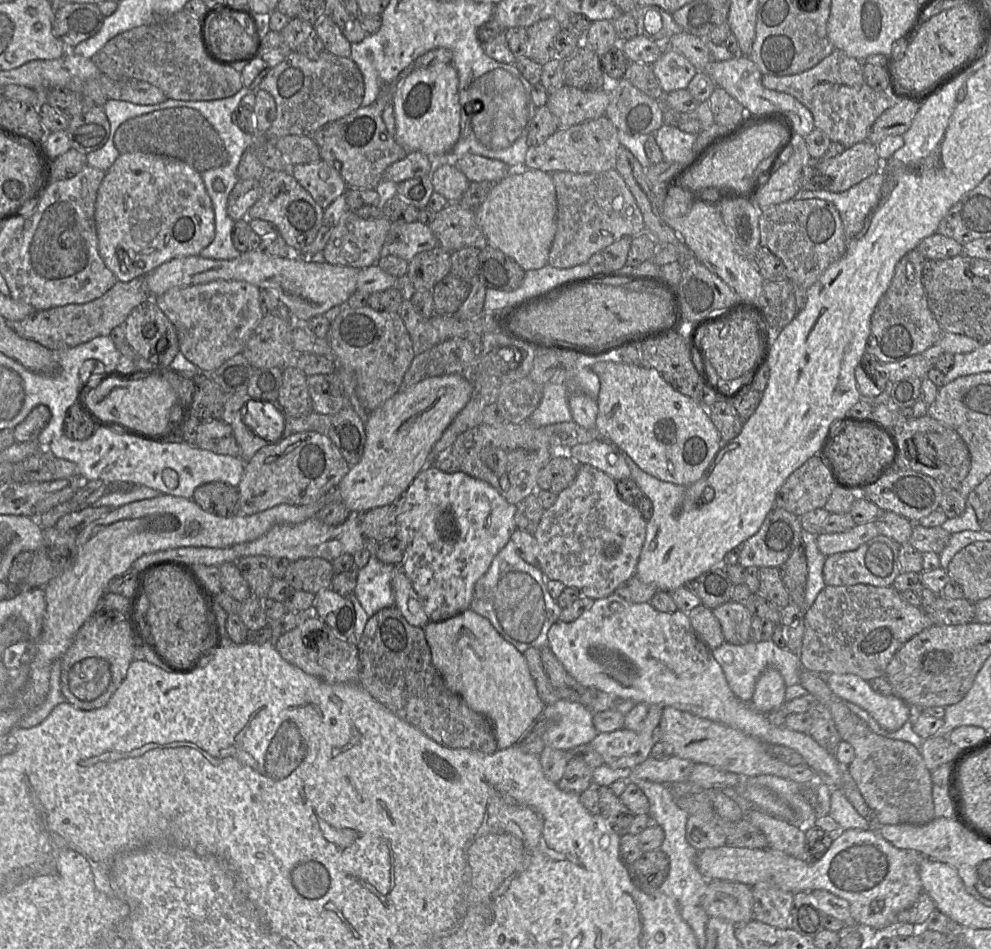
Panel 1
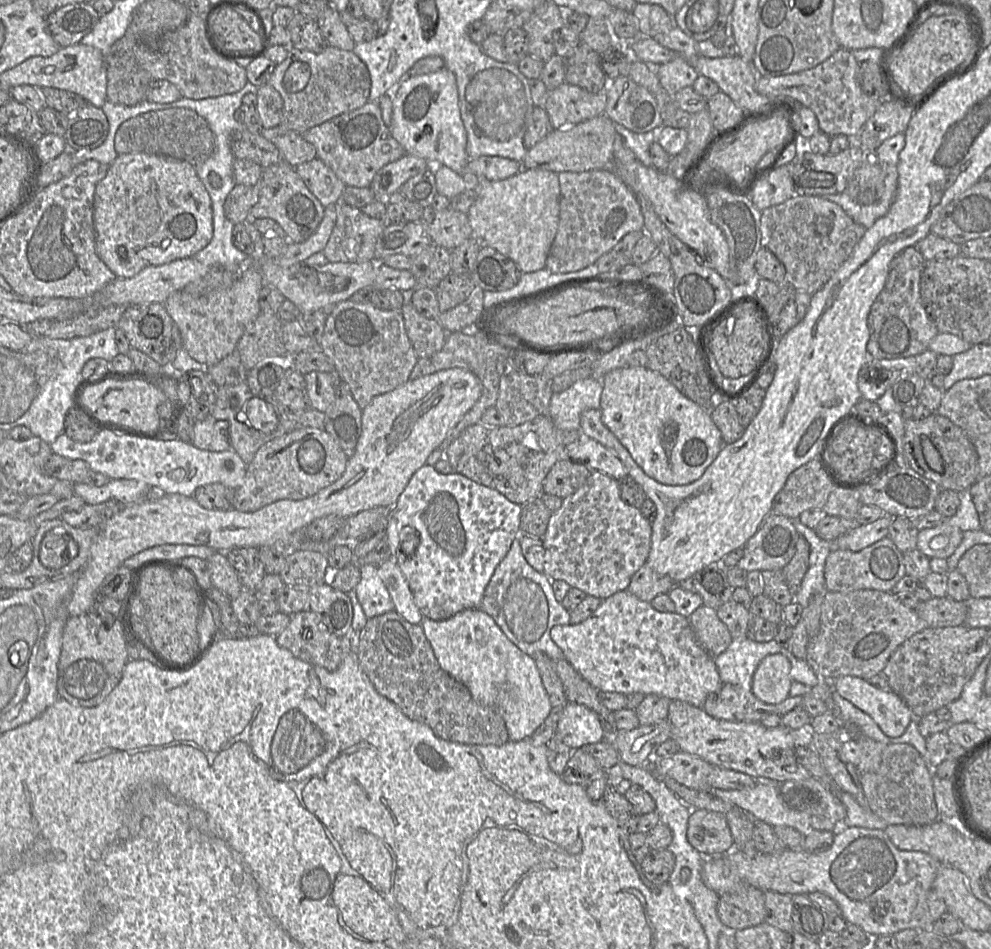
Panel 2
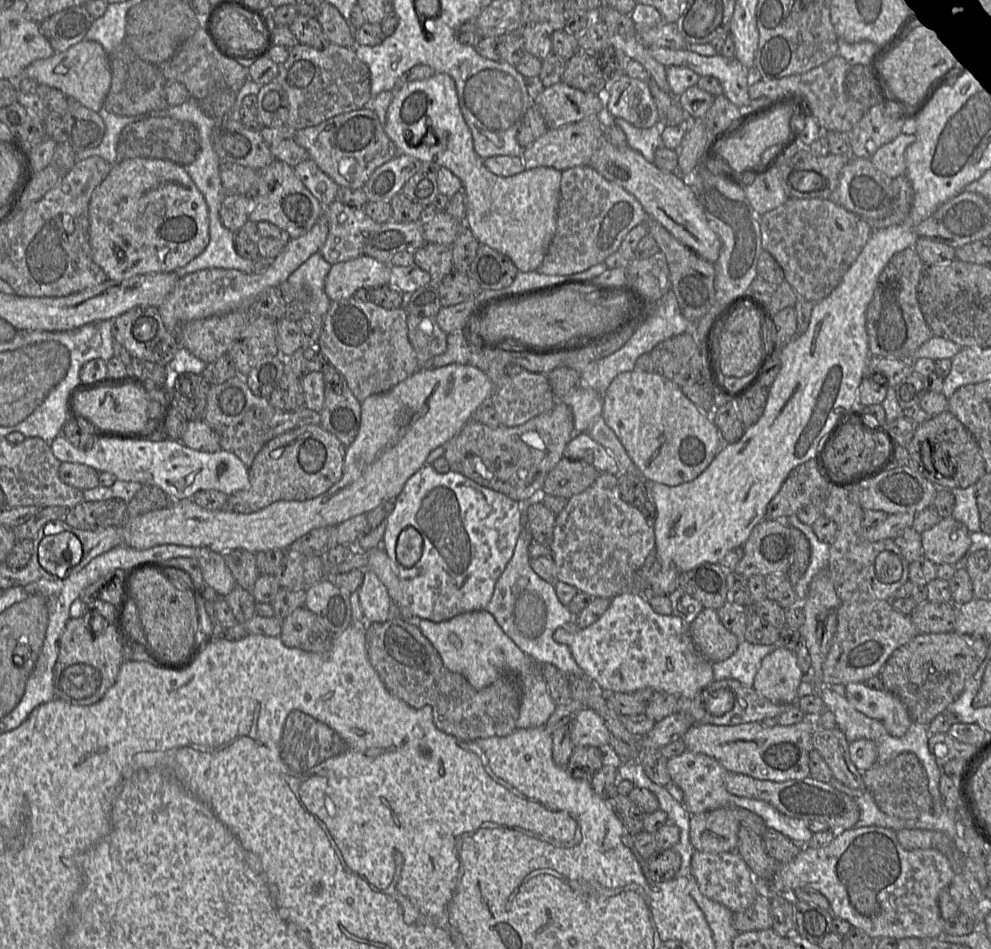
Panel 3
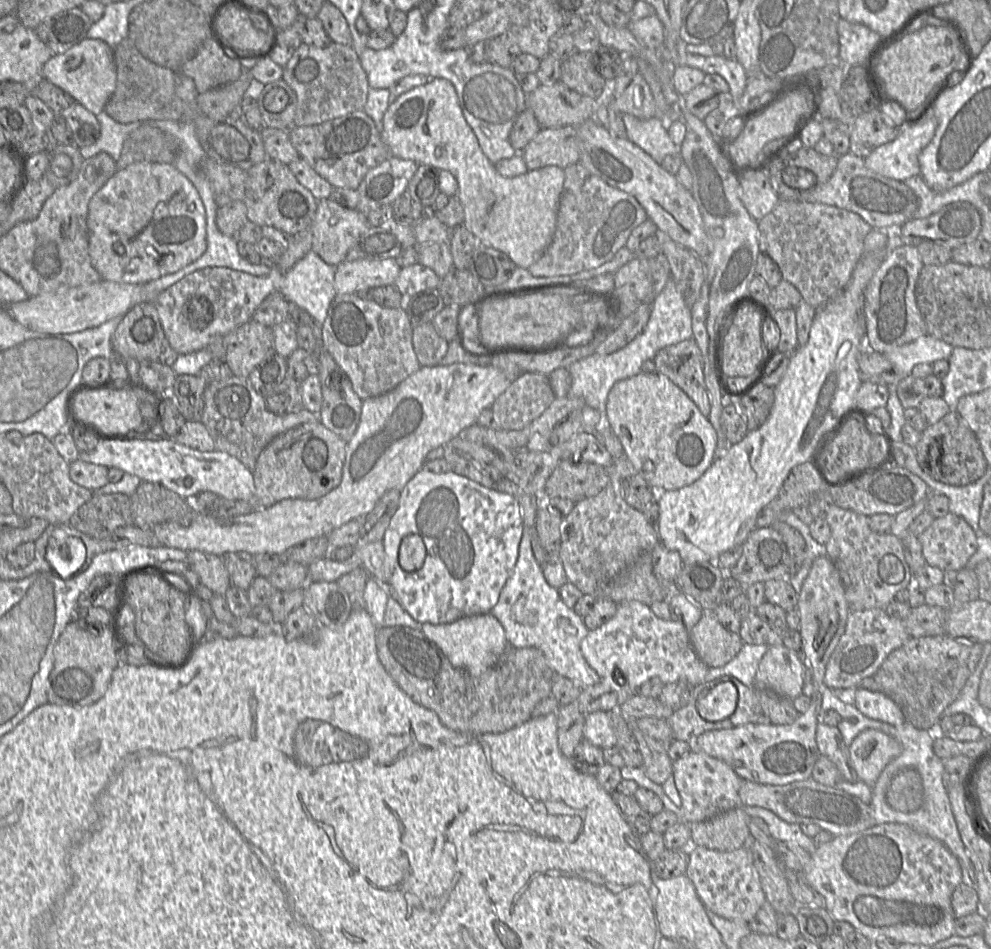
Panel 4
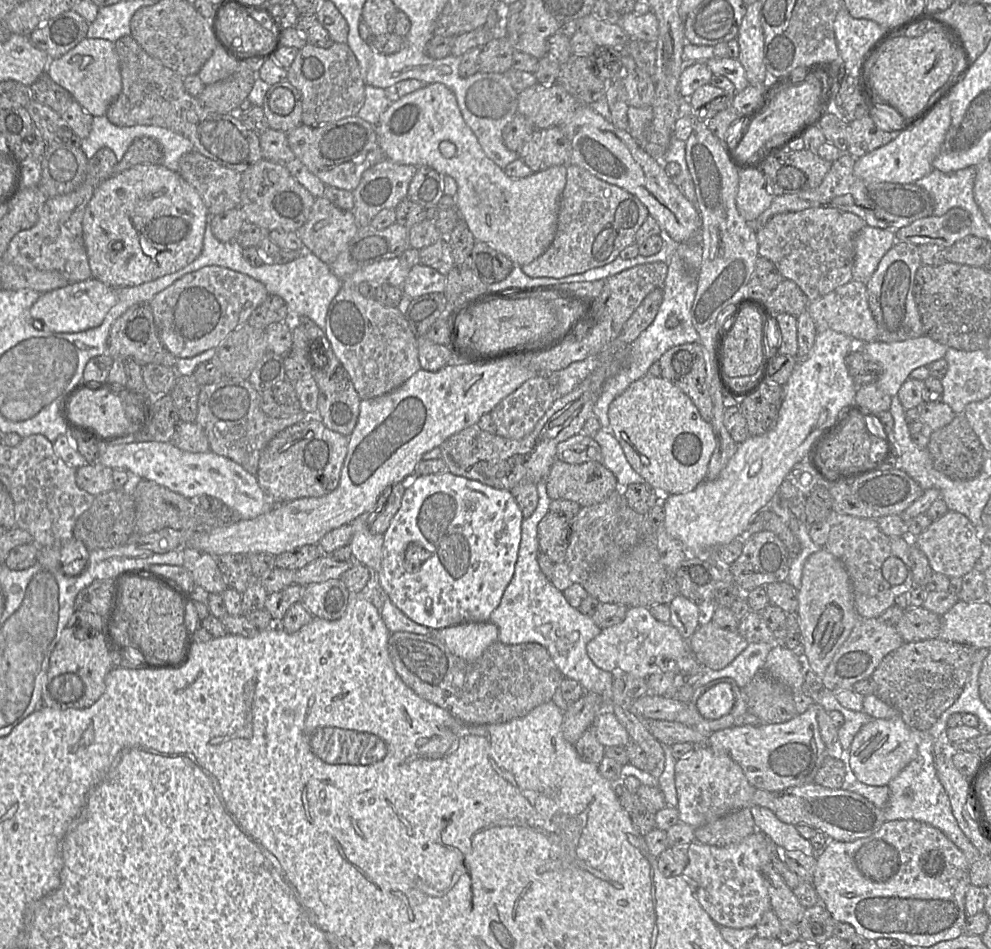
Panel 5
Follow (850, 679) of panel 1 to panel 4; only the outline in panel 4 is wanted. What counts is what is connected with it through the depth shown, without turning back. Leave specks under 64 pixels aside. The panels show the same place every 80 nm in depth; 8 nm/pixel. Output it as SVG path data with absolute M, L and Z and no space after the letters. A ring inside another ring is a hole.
M861 687L854 689L854 705L866 717L893 726L898 726L906 722L898 705L883 692L869 691Z

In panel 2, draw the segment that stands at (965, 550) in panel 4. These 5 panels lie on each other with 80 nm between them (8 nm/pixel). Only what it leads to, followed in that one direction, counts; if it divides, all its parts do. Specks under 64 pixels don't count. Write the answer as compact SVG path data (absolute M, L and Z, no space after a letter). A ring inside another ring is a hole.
M947 520L940 525L918 531L917 549L928 558L947 559L962 541L963 532Z

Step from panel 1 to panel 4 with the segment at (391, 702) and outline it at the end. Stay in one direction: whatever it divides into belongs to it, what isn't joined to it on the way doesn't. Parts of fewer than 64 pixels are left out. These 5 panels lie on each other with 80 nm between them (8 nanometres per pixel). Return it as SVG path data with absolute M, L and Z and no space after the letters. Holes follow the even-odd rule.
M379 627L376 647L387 673L415 703L434 711L447 728L464 734L499 734L532 717L536 705L551 694L555 672L535 647L508 649L497 663L478 677L455 668L441 649L421 630Z

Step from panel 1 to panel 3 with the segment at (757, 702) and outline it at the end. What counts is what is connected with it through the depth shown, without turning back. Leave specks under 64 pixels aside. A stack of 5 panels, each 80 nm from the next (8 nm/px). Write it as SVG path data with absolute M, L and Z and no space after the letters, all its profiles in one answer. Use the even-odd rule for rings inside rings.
M777 645L763 658L752 687L773 703L795 704L803 679L795 653Z

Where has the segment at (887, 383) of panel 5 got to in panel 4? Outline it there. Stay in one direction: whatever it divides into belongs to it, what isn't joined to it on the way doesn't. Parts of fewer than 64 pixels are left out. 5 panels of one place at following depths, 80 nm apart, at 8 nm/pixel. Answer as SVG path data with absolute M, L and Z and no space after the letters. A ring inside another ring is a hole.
M924 335L904 346L883 353L893 365L898 380L911 375L915 365L948 360L954 347L930 335Z

